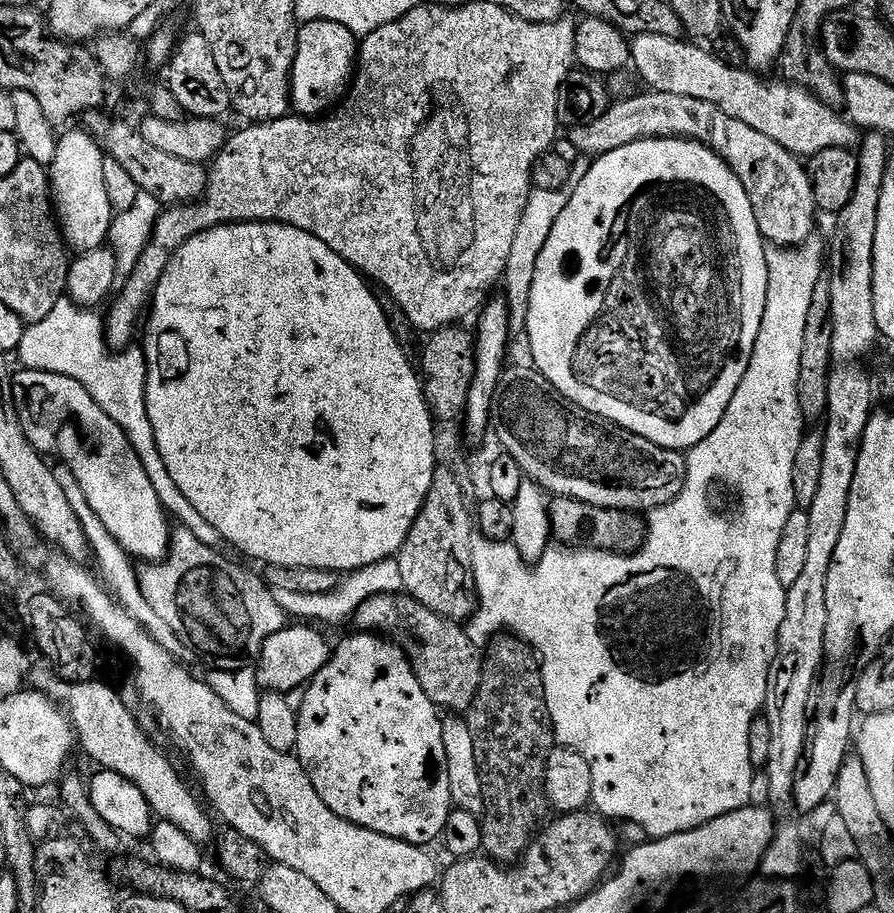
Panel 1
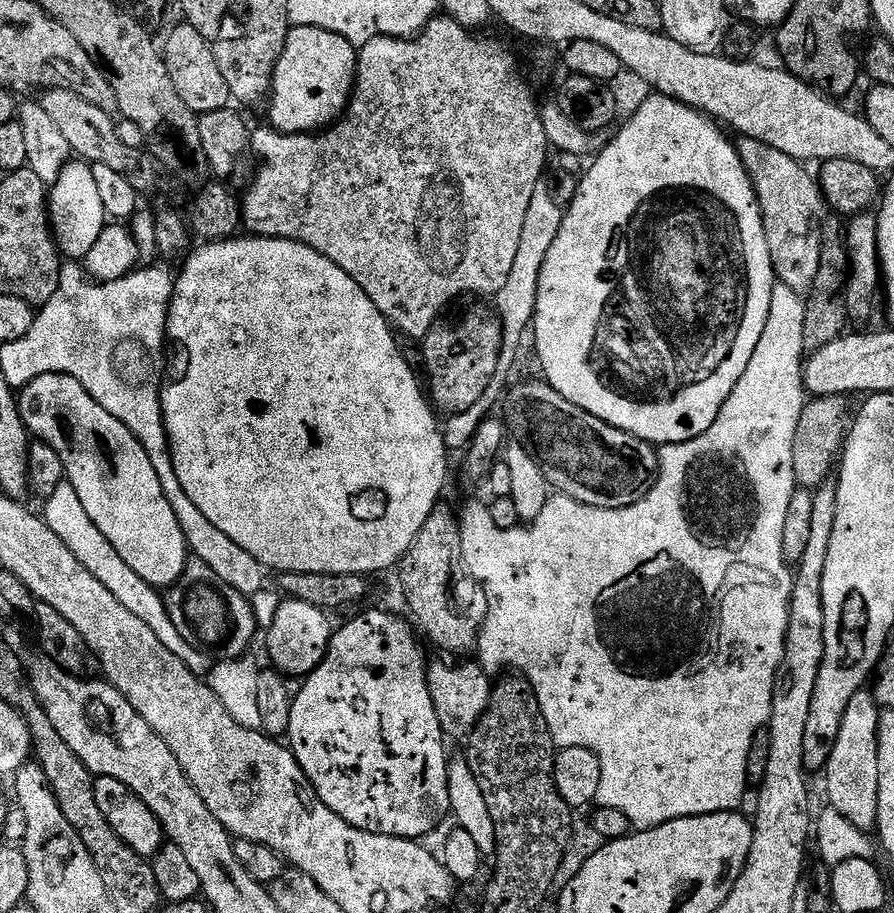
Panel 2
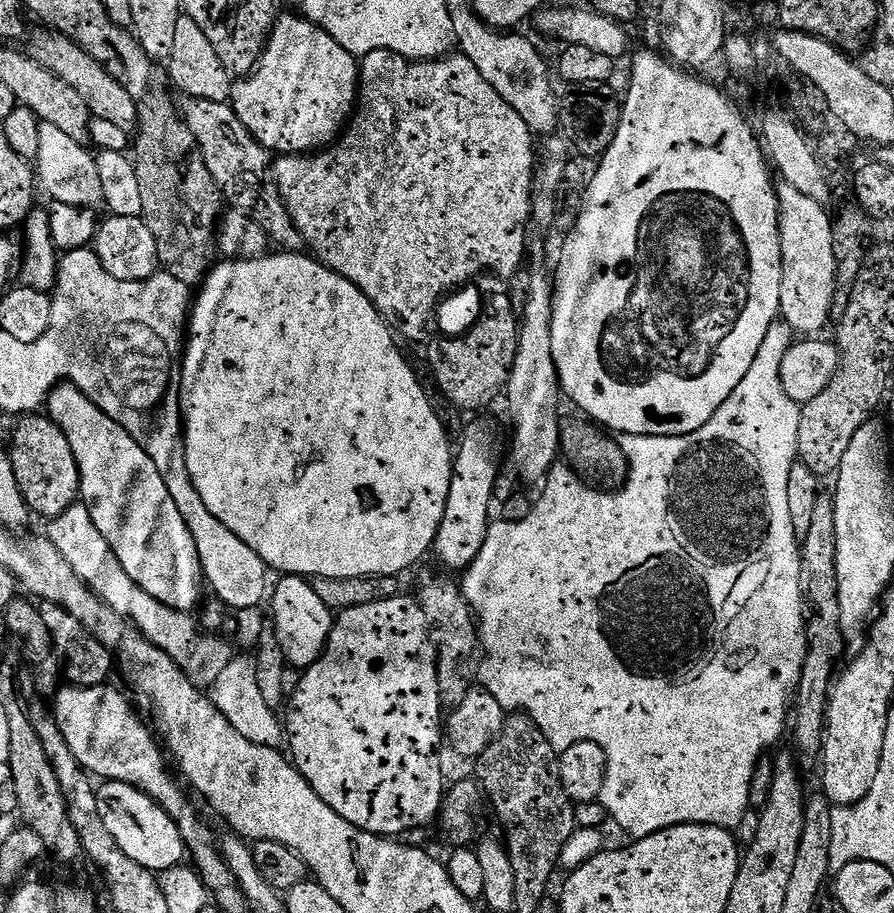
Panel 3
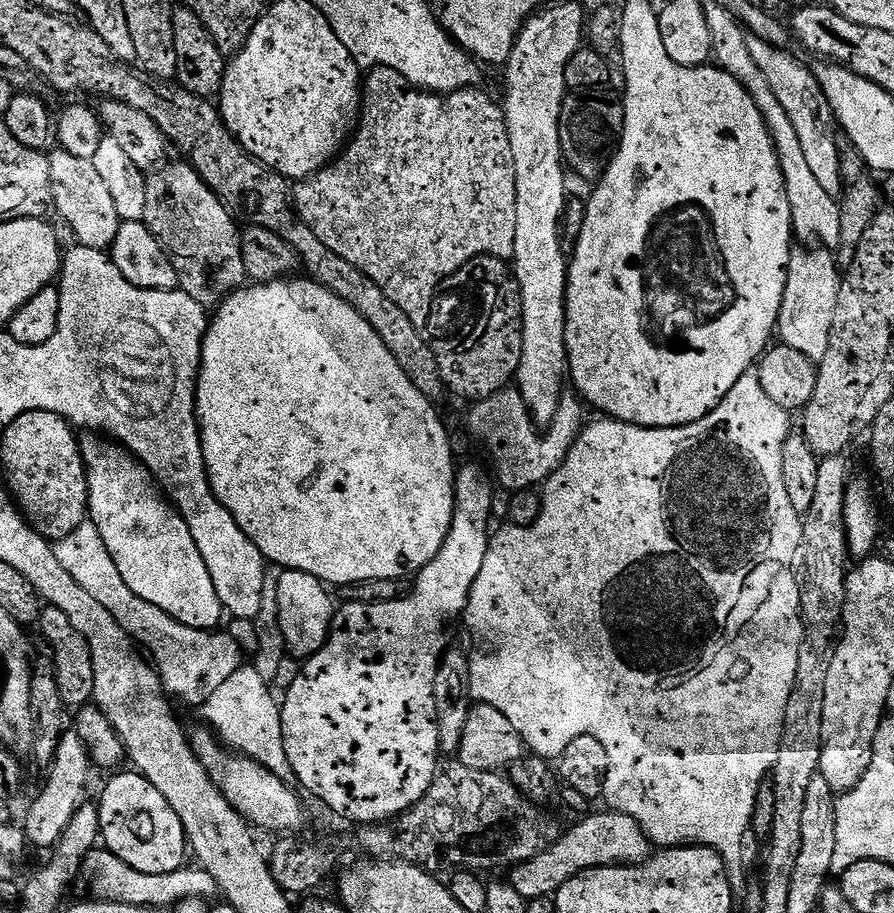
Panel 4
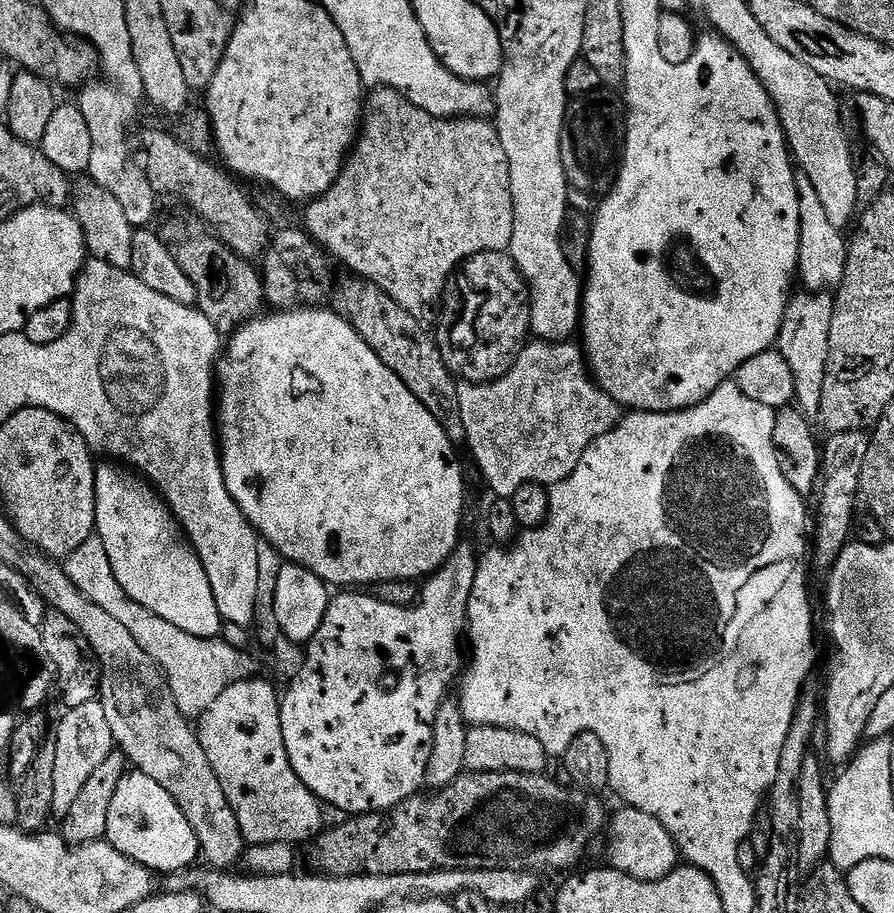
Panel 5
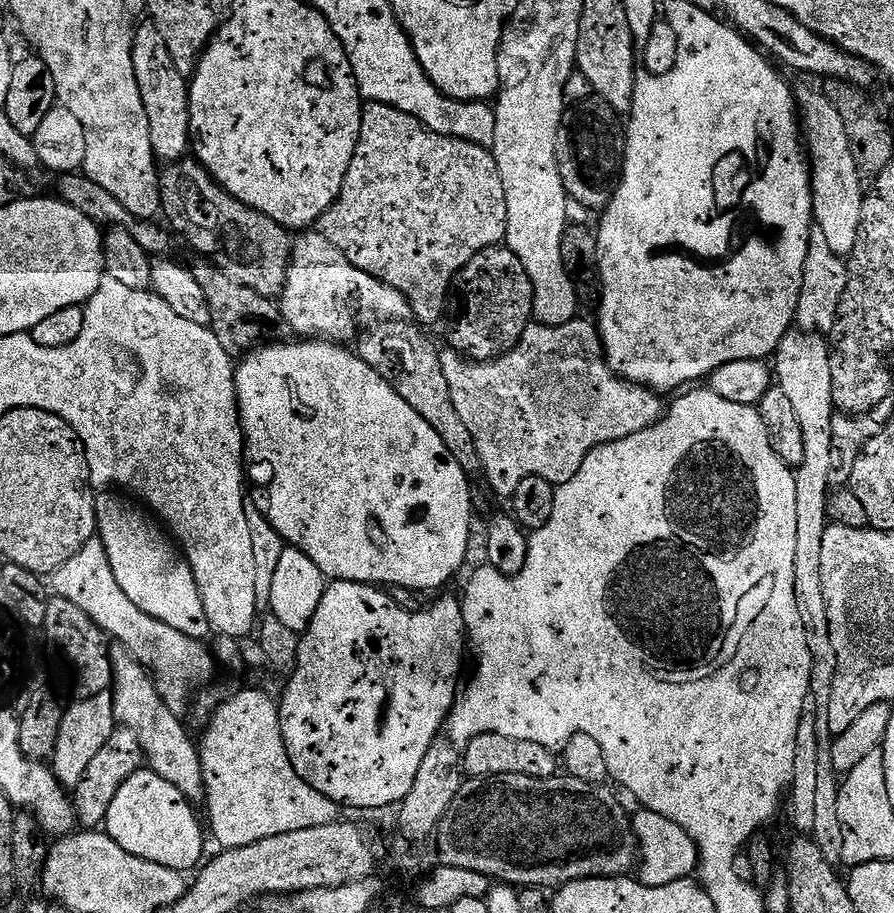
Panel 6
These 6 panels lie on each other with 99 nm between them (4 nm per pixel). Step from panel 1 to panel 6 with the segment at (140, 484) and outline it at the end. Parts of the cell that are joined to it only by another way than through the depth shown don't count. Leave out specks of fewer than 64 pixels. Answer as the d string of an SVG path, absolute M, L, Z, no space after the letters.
M104 494L96 501L98 539L106 546L118 586L122 586L126 598L130 598L138 610L150 614L150 618L158 618L190 638L207 641L214 629L208 621L204 596L194 570L188 565L183 551L178 550L169 533L143 507L123 498L128 499L120 494Z

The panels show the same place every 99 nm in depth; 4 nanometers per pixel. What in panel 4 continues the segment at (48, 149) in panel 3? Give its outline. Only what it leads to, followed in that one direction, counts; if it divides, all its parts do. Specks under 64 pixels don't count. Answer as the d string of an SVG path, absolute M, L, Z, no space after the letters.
M57 147L55 151L48 156L54 212L68 223L69 230L76 235L75 243L79 247L111 249L122 221L106 181L98 174L98 166L94 166L92 160L70 154L64 148Z

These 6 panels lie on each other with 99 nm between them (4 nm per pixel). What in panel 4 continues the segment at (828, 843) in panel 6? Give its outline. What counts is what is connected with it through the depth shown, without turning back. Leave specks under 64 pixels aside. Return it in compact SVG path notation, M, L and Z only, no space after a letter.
M796 246L788 263L786 290L782 294L782 310L776 323L779 343L806 354L818 362L830 346L830 326L834 326L834 309L838 306L838 290L842 279L838 260L823 246Z

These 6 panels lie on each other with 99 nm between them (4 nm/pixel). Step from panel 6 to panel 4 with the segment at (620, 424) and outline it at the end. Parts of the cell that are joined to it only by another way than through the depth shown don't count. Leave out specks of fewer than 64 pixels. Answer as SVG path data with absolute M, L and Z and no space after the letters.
M512 386L495 392L490 398L475 401L469 408L472 409L468 412L468 424L472 427L473 434L484 443L484 448L492 459L491 471L499 487L507 488L511 493L543 485L544 481L550 478L550 474L558 470L558 466L564 461L586 425L586 404L576 394L560 397L560 405L552 423L543 431L532 419L532 413L528 411L522 394Z

